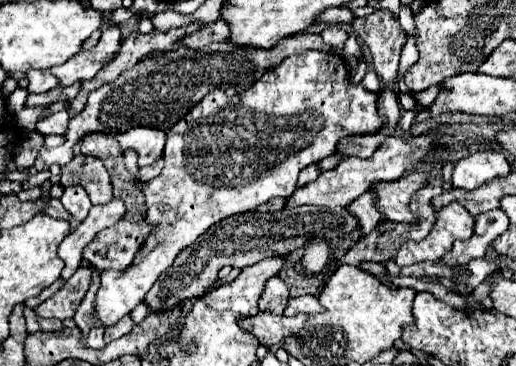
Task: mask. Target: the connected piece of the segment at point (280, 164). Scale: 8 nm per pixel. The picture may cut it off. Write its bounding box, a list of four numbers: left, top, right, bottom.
[94,52,384,328]

